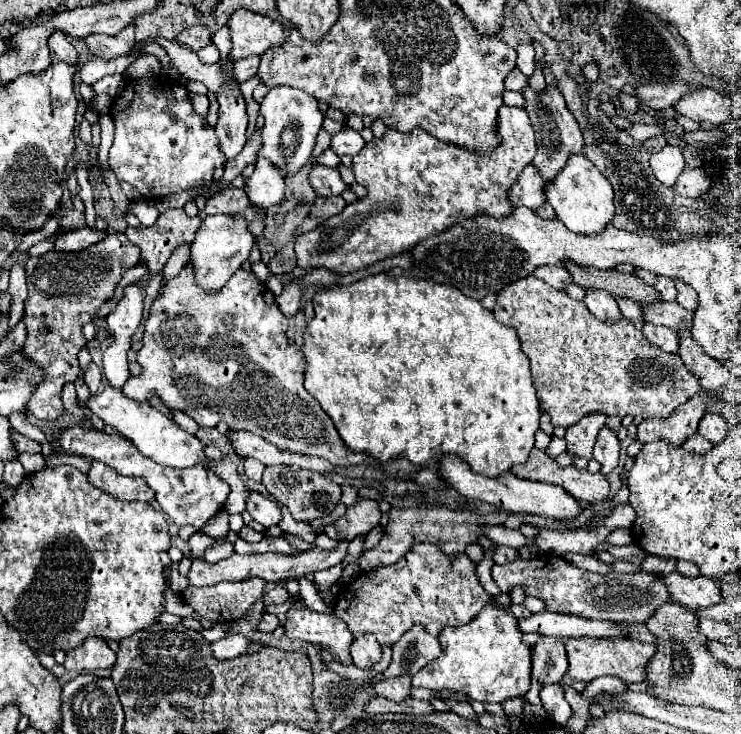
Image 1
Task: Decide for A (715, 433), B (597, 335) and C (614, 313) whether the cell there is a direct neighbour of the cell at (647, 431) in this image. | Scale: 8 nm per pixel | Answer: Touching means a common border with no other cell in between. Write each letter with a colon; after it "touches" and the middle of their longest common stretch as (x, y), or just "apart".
A: touches (699, 421)
B: touches (674, 412)
C: apart

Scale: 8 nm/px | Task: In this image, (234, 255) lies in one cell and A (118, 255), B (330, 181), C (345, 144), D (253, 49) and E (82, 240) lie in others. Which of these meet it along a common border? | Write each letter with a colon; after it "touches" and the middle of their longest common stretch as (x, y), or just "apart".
A: apart
B: apart
C: apart
D: apart
E: apart

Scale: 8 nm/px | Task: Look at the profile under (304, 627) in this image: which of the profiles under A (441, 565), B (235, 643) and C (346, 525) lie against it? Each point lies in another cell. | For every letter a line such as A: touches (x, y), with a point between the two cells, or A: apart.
A: touches (345, 624)
B: apart
C: apart

